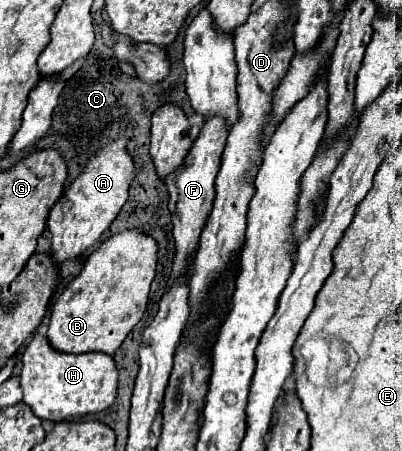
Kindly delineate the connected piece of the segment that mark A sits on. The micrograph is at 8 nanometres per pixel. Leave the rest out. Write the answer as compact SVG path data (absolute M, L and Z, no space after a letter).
M112 140L108 146L94 152L84 166L82 174L70 184L70 188L54 204L48 216L48 230L52 240L52 256L56 264L82 256L90 246L98 242L104 230L118 216L120 208L128 200L130 182L134 180L134 162L126 152L126 140Z

